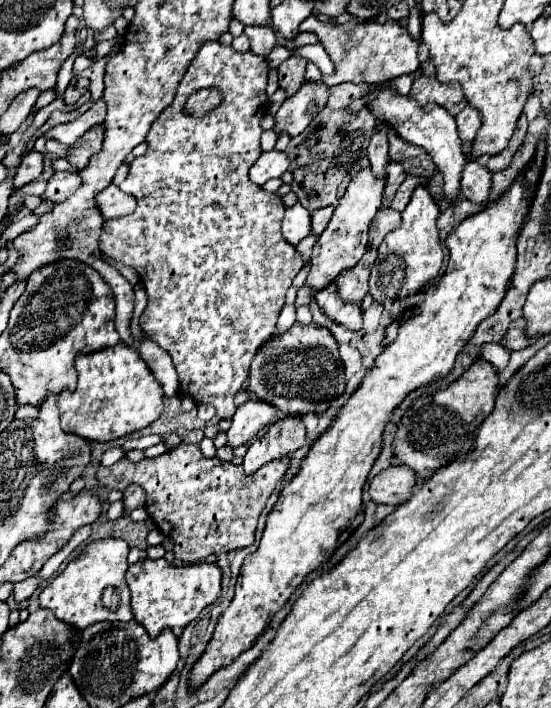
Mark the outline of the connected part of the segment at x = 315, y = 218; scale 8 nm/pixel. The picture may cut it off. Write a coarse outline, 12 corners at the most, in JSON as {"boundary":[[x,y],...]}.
{"boundary":[[323,209],[313,211],[311,227],[317,235],[323,233],[331,217],[321,217]]}

